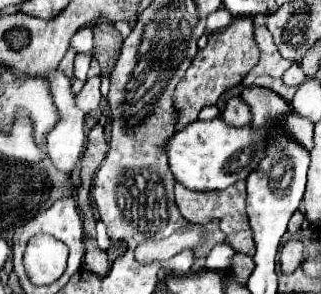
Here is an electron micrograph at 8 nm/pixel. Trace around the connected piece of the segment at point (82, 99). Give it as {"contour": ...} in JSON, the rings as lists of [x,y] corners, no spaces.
{"contour":[[[90,78],[86,80],[82,92],[76,96],[76,106],[88,114],[96,110],[98,104],[100,104],[100,78]]]}

